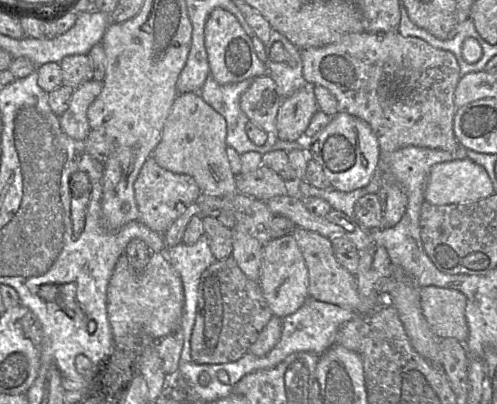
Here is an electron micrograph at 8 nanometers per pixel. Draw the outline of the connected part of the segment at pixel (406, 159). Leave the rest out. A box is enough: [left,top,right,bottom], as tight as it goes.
[363,144,467,209]

